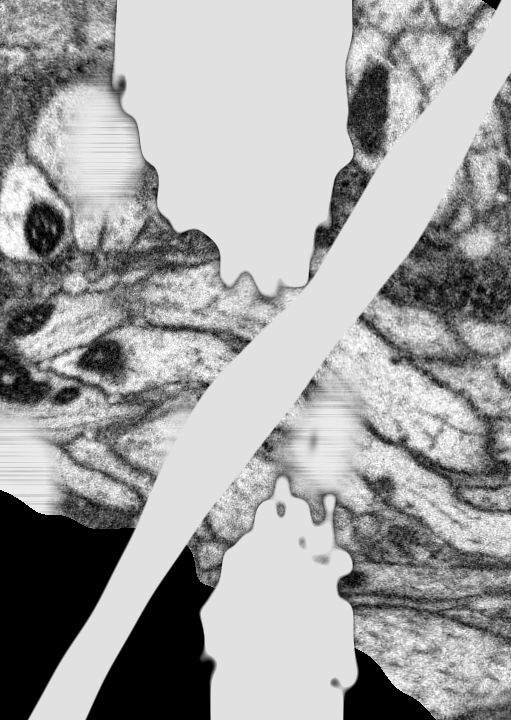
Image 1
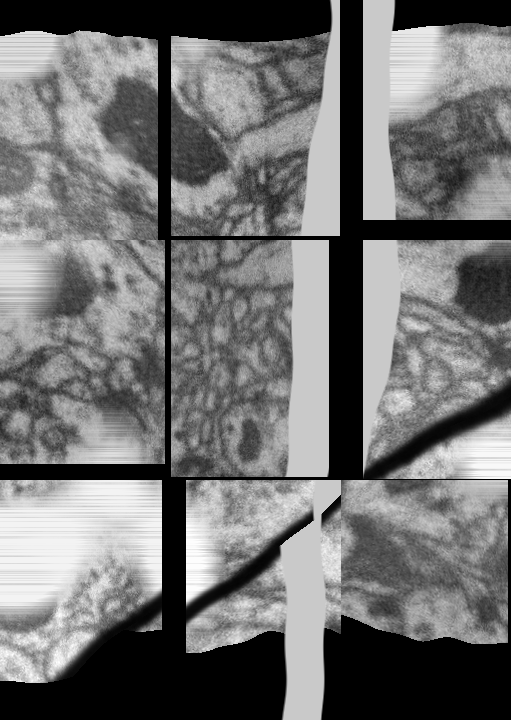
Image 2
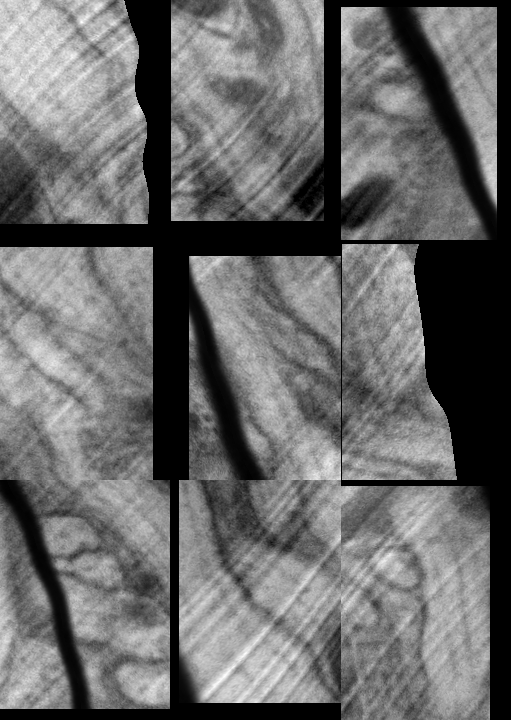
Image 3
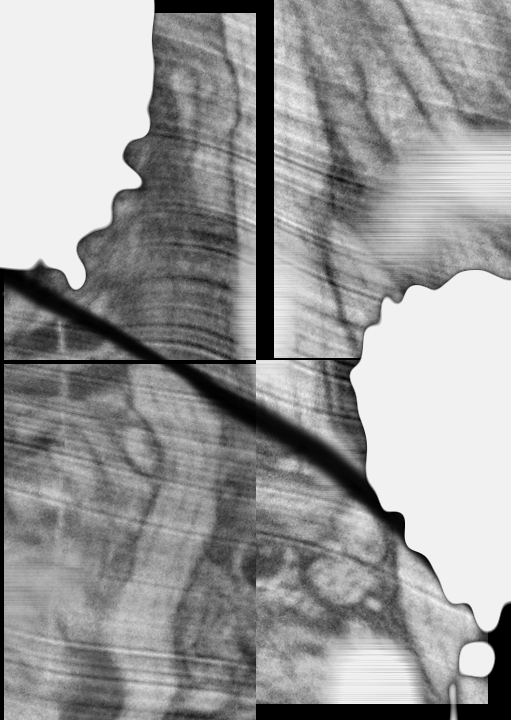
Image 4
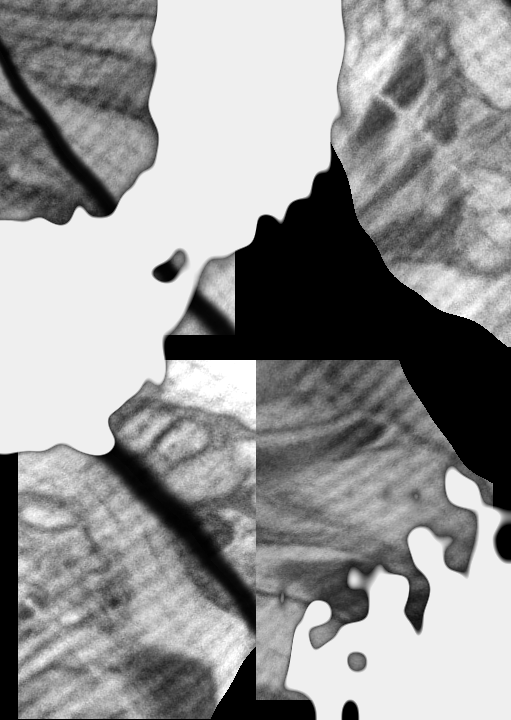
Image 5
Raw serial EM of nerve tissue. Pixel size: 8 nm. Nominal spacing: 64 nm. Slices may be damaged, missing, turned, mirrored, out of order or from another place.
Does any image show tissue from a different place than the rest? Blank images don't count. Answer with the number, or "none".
2

